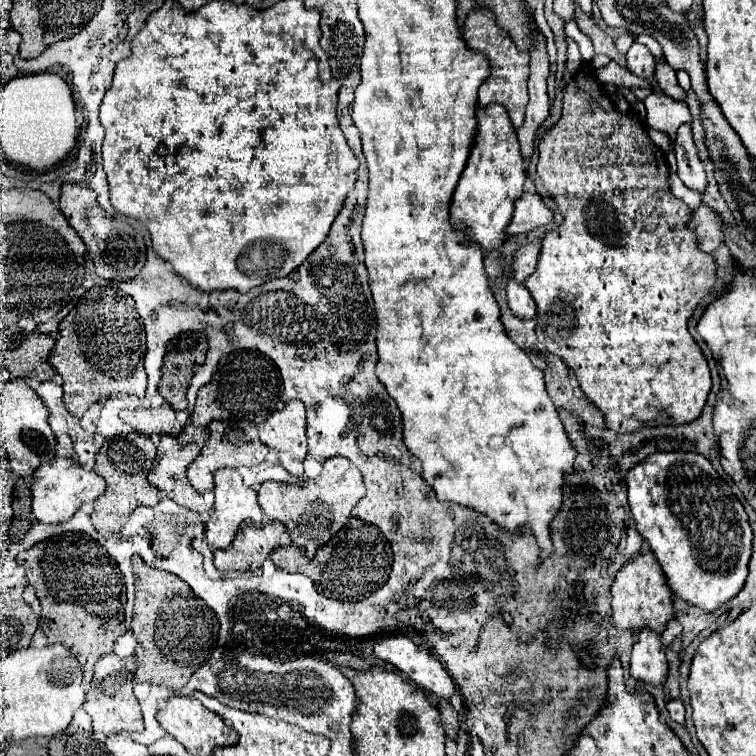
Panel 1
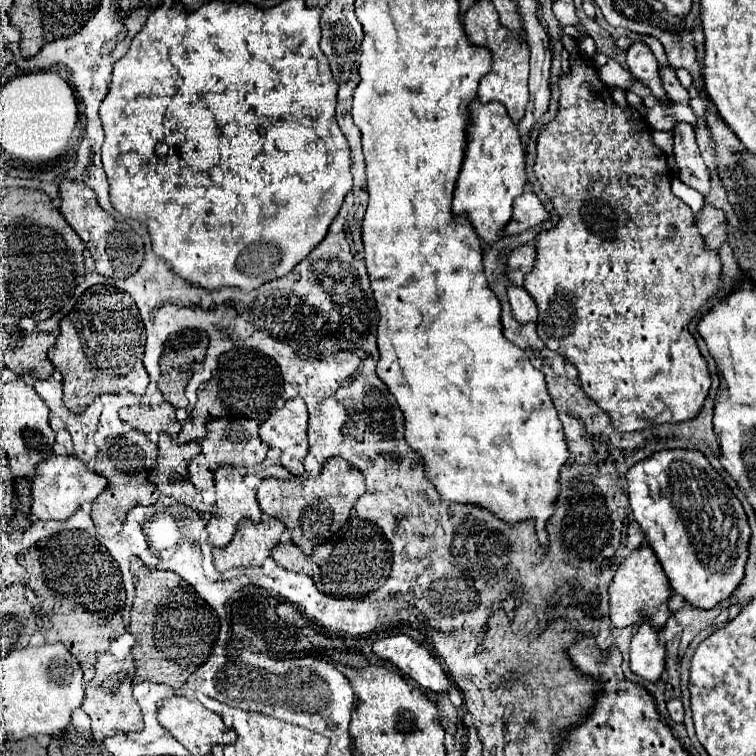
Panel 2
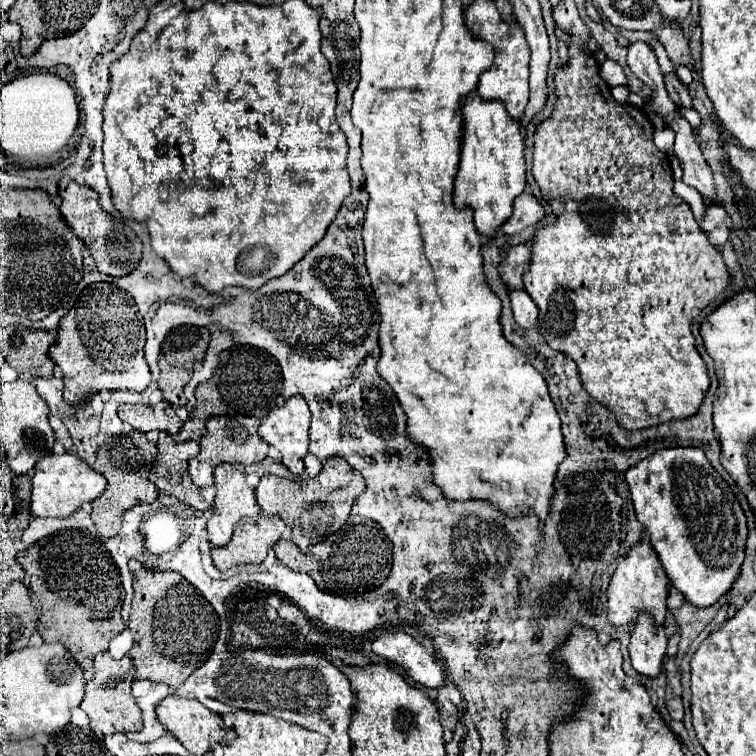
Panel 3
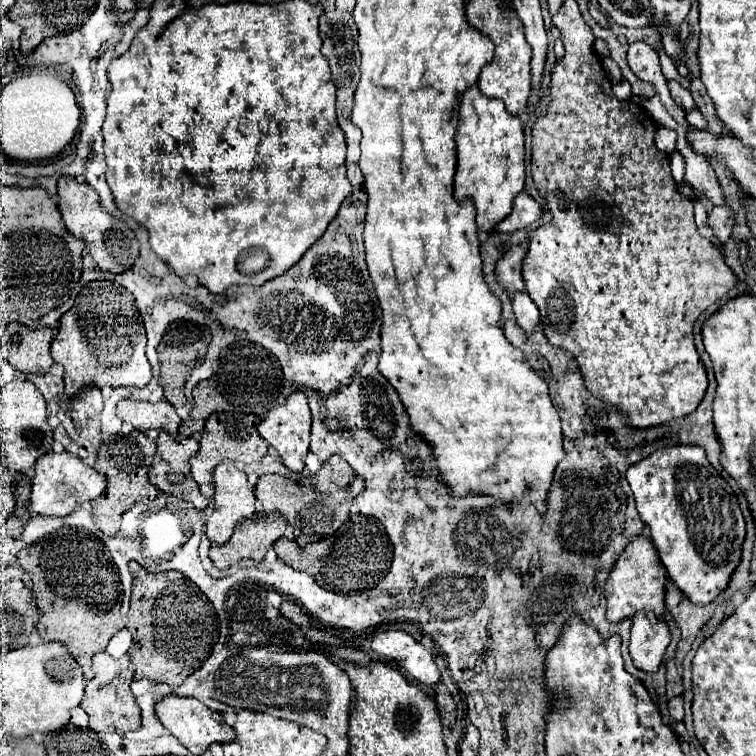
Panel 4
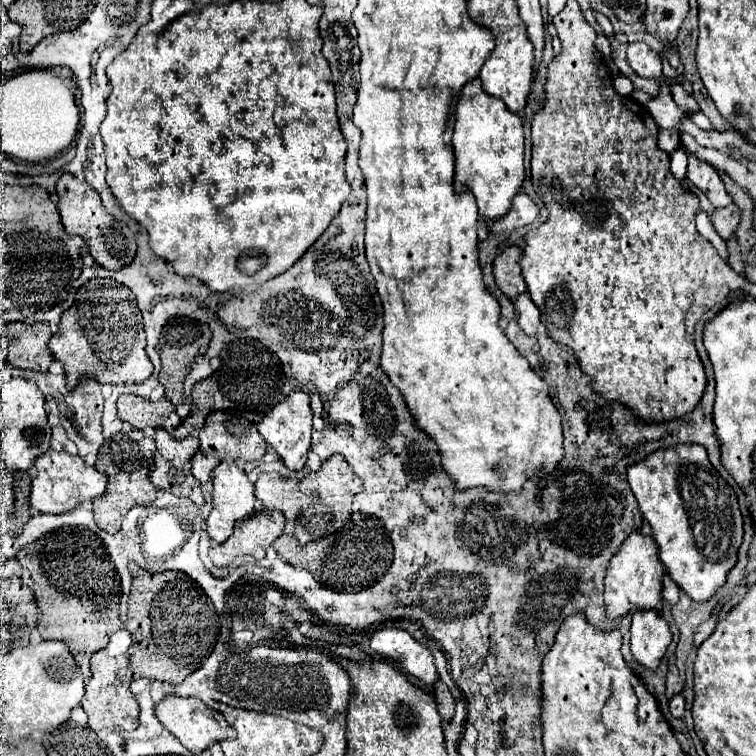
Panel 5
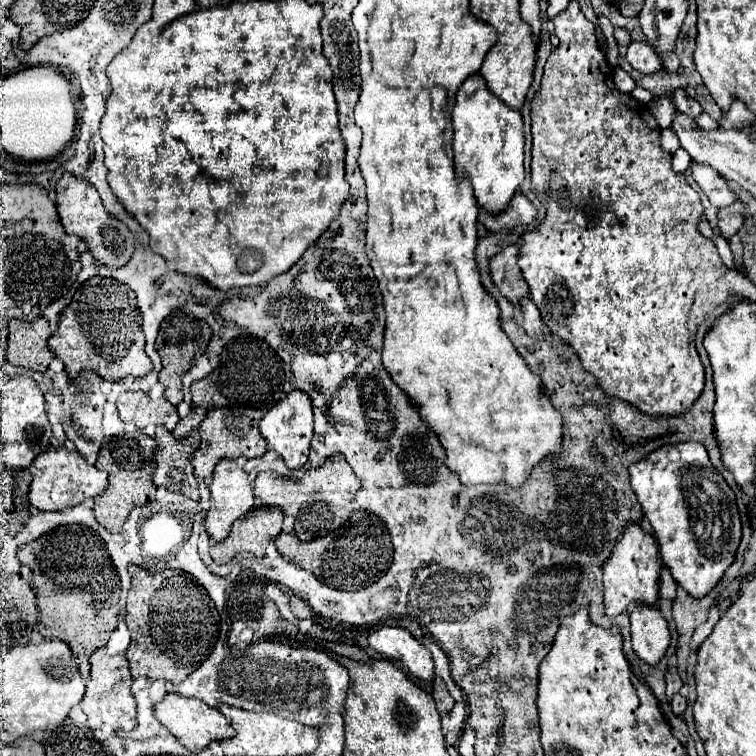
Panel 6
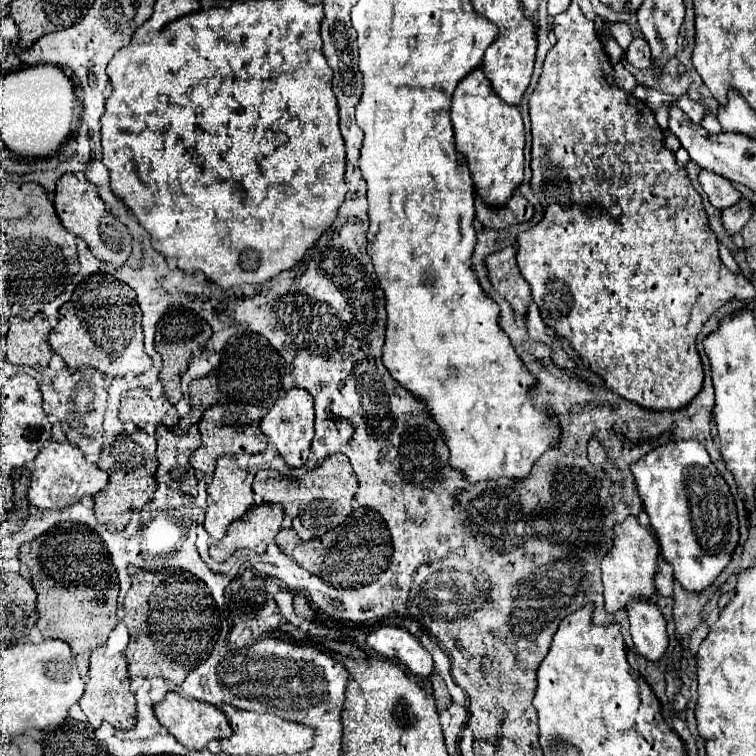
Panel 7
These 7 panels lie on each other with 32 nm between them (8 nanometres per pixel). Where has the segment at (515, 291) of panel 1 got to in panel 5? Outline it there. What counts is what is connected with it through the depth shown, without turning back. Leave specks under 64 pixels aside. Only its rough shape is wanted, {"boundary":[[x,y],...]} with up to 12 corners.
{"boundary":[[528,294],[514,302],[518,324],[528,336],[536,336],[540,312]]}

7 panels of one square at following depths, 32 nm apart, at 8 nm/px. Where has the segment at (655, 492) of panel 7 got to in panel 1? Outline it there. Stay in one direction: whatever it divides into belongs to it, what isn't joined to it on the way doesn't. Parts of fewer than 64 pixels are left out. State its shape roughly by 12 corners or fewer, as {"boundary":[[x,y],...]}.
{"boundary":[[698,452],[626,474],[670,590],[716,610],[748,576],[752,528]]}

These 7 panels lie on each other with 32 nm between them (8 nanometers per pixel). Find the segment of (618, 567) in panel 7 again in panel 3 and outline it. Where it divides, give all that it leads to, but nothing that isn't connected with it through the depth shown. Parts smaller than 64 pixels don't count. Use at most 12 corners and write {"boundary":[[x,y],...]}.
{"boundary":[[640,540],[610,578],[614,626],[650,612],[664,622],[668,576]]}

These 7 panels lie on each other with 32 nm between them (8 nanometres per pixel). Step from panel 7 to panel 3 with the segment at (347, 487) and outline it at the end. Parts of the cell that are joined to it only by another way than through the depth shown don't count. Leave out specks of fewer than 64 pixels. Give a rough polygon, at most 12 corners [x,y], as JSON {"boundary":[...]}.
{"boundary":[[340,456],[314,478],[260,473],[260,516],[306,552],[350,516],[364,478]]}

